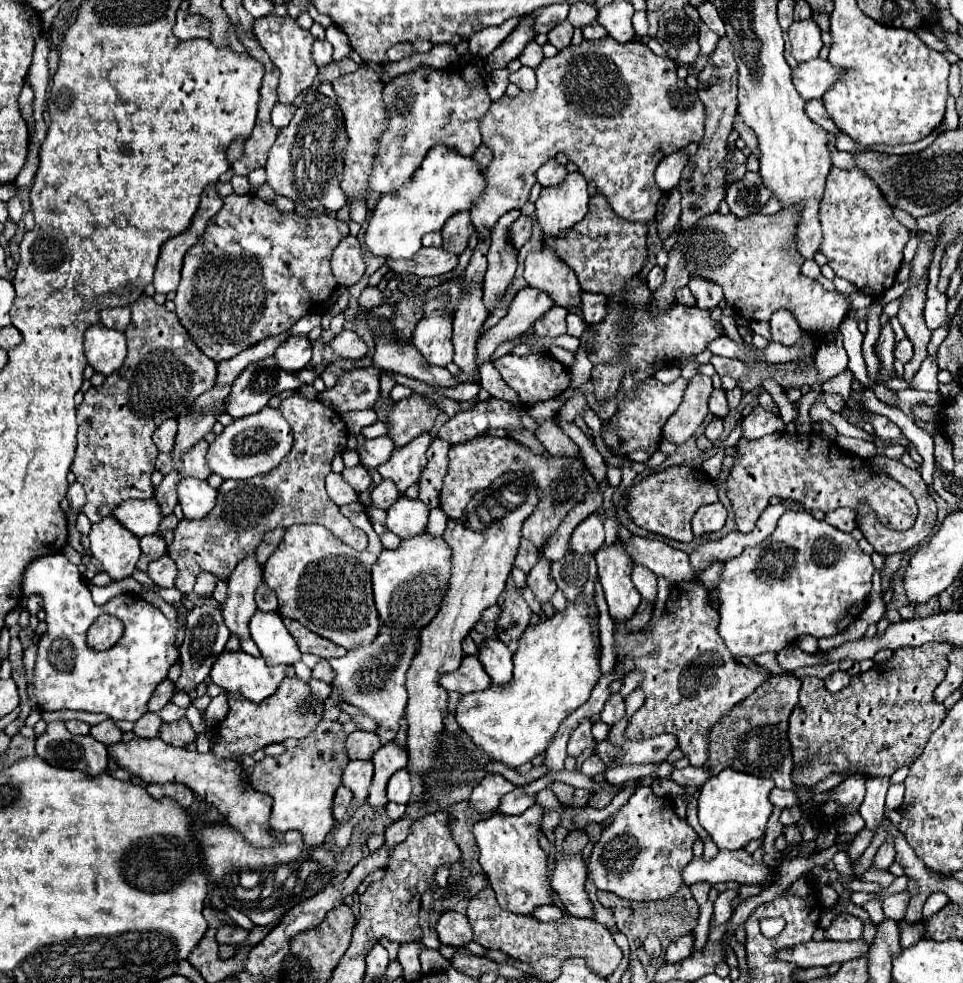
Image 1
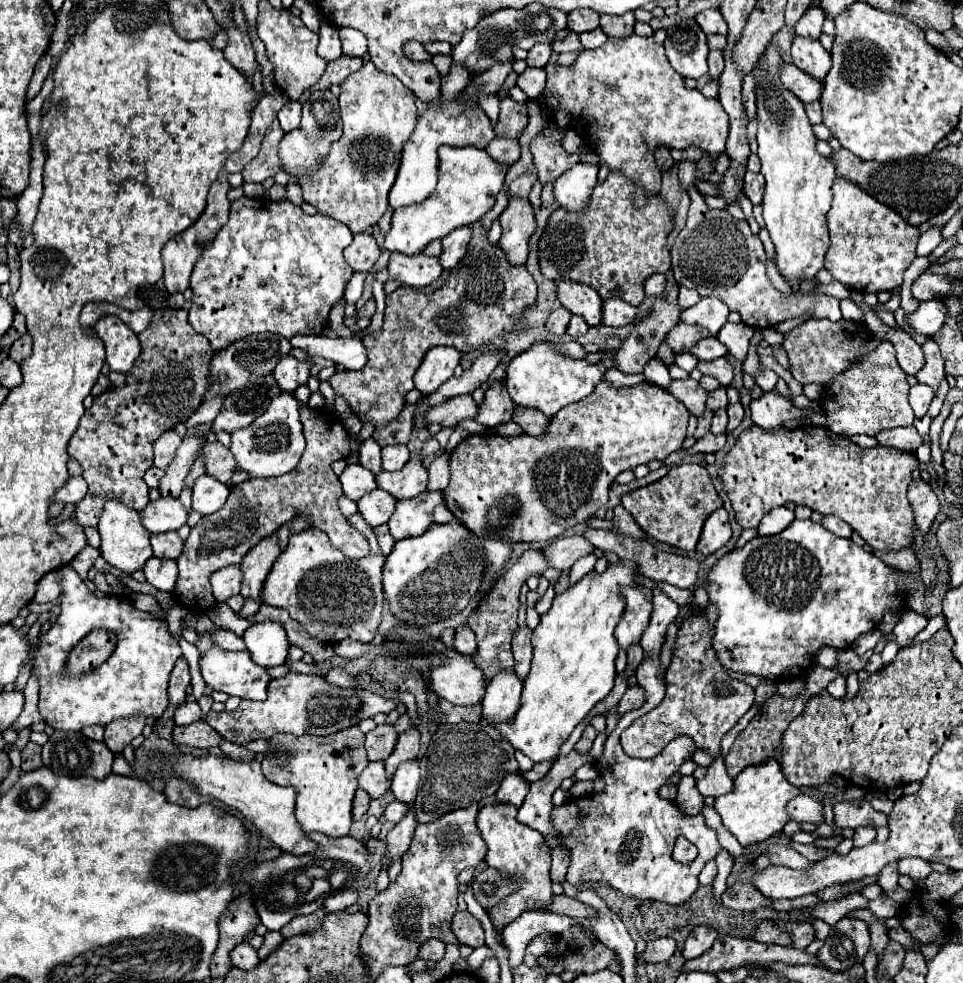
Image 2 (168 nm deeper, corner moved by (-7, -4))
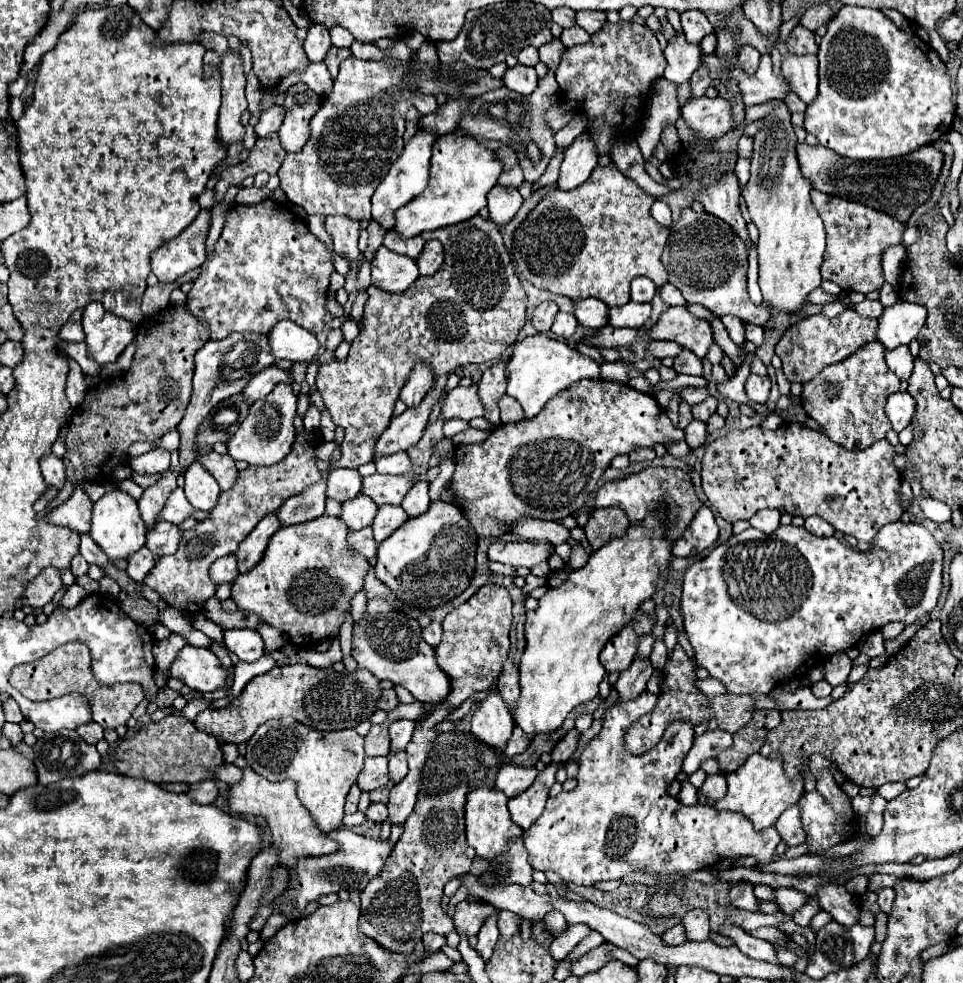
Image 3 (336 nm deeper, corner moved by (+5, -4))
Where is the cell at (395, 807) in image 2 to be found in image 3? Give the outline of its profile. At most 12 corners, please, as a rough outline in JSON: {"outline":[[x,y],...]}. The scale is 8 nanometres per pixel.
{"outline":[[370,804],[364,812],[370,822],[388,818],[386,804]]}

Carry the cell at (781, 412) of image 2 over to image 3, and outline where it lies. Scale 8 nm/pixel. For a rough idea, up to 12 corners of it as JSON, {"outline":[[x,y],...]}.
{"outline":[[750,374],[746,394],[764,404],[770,394],[770,378]]}

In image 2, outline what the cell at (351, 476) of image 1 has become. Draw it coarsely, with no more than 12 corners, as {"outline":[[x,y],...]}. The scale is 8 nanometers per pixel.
{"outline":[[360,464],[340,476],[344,494],[360,500],[376,488],[376,476]]}

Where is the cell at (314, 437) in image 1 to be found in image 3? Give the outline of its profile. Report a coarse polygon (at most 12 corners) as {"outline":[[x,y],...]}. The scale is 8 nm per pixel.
{"outline":[[316,432],[272,466],[248,466],[210,518],[158,558],[144,584],[194,616],[208,570],[252,528],[320,480]]}

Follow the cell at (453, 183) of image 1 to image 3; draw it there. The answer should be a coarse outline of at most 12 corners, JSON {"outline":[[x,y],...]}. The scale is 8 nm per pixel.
{"outline":[[472,136],[436,138],[430,180],[396,232],[464,222],[486,206],[502,162]]}

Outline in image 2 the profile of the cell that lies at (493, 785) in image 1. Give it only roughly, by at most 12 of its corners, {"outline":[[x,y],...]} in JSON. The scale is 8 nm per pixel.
{"outline":[[506,774],[496,802],[520,806],[528,782]]}

